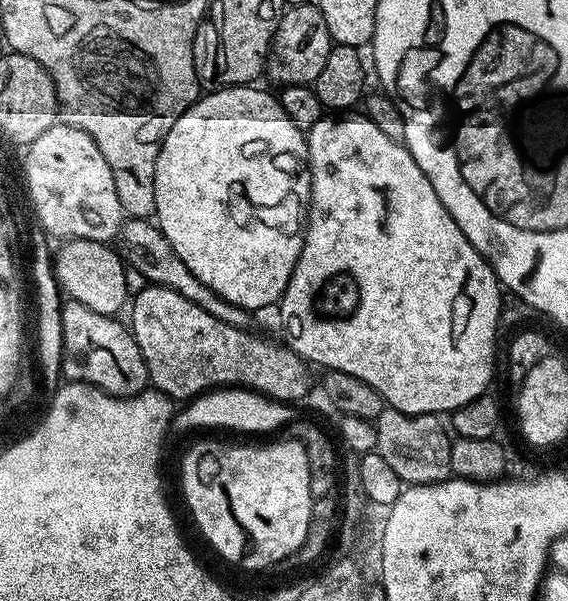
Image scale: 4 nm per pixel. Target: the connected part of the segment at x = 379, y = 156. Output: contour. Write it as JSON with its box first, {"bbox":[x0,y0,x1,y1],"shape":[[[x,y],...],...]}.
{"bbox":[276,114,504,414],"shape":[[[330,114],[323,115],[321,120],[317,120],[308,129],[306,136],[310,155],[308,223],[304,229],[302,253],[298,255],[288,286],[282,291],[282,299],[276,308],[282,315],[282,328],[286,331],[285,343],[311,365],[319,364],[322,370],[352,374],[352,378],[368,382],[368,386],[379,392],[389,407],[404,414],[452,414],[460,406],[472,402],[472,398],[487,395],[489,388],[486,387],[494,376],[494,351],[498,348],[498,319],[502,316],[504,289],[485,256],[473,248],[460,226],[456,226],[452,214],[448,214],[444,202],[440,202],[432,182],[428,182],[424,170],[420,170],[405,143],[388,138],[388,134],[382,133],[380,126],[371,122],[369,116],[350,115],[354,114],[339,115],[342,116],[339,120],[333,120]]]}

